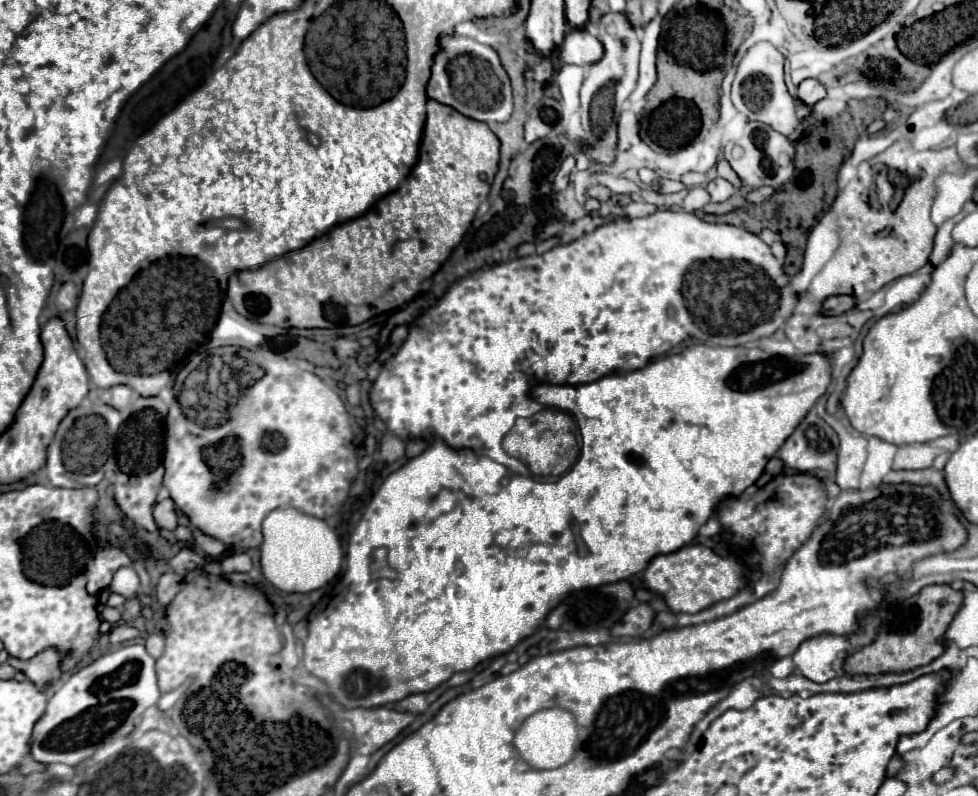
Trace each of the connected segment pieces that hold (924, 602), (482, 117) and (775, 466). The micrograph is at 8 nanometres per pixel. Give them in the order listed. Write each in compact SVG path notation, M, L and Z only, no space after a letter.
M928 585L908 599L882 603L878 607L882 623L876 639L870 645L850 653L844 661L844 671L848 675L902 673L930 663L944 651L940 637L944 635L944 629L950 625L960 605L962 605L962 591L954 591L950 585Z
M456 33L438 37L438 51L432 57L426 95L454 107L458 113L478 121L508 121L512 115L512 89L506 71L492 47Z
M772 457L770 461L768 461L768 465L766 465L766 469L764 469L764 473L760 475L760 479L756 481L756 485L760 487L760 485L764 485L764 483L768 483L774 475L778 475L778 473L782 473L782 469L784 469L784 463L778 459L778 457Z

